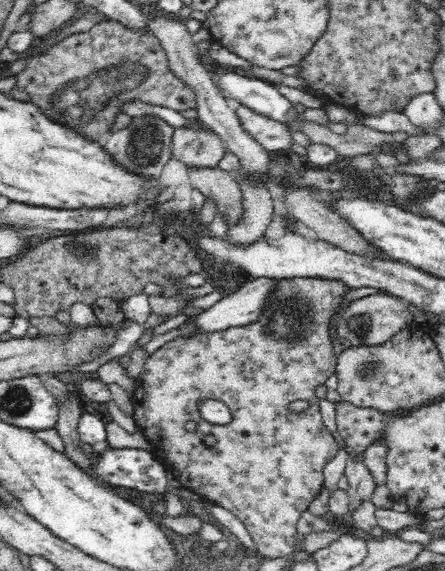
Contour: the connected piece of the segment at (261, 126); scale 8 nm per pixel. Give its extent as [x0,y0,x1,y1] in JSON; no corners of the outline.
[236,105,293,153]

